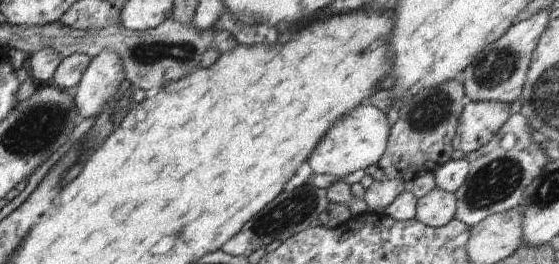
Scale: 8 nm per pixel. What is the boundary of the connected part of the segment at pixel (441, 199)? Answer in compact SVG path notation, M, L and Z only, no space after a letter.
M435 187L417 200L415 219L437 228L447 225L454 218L456 209L456 195Z

